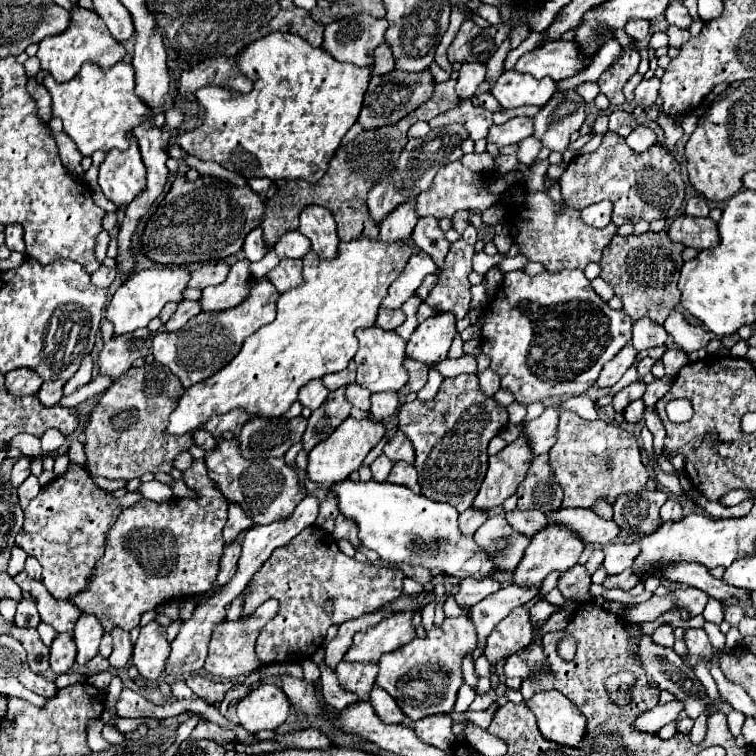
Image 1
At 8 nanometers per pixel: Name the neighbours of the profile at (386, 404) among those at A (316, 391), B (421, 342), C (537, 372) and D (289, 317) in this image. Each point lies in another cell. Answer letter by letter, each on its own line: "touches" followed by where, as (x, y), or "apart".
A: apart
B: apart
C: apart
D: apart

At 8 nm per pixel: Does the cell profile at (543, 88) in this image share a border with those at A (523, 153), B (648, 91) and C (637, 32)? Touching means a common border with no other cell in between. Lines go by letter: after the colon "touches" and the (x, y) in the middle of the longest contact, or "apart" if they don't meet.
A: apart
B: apart
C: apart

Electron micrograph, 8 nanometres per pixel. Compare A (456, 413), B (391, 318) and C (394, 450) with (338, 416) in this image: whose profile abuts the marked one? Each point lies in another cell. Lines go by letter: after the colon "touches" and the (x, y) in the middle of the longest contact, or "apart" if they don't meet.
A: apart
B: apart
C: apart

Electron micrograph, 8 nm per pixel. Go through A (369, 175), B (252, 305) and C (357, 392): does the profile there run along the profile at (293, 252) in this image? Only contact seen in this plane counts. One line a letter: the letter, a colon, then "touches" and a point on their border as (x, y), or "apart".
A: touches (284, 235)
B: apart
C: apart

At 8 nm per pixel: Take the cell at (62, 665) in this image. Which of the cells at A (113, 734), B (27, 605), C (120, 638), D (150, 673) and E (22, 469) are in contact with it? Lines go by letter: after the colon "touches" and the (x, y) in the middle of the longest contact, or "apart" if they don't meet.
A: apart
B: apart
C: apart
D: apart
E: apart

